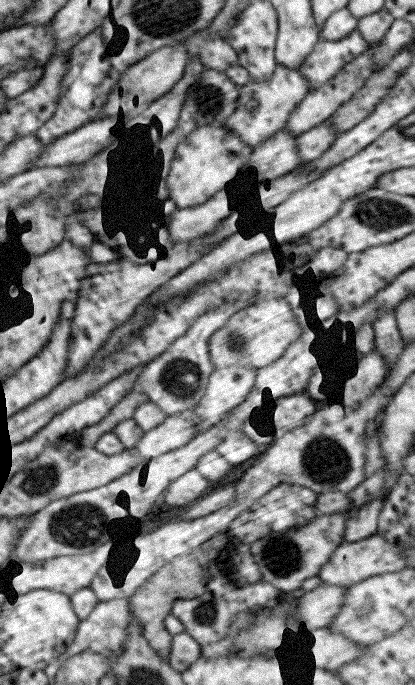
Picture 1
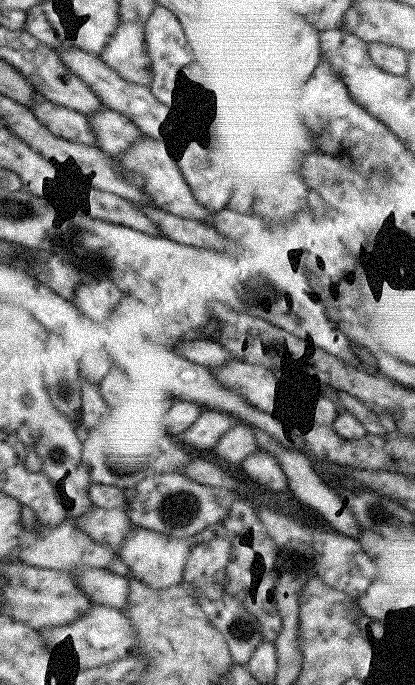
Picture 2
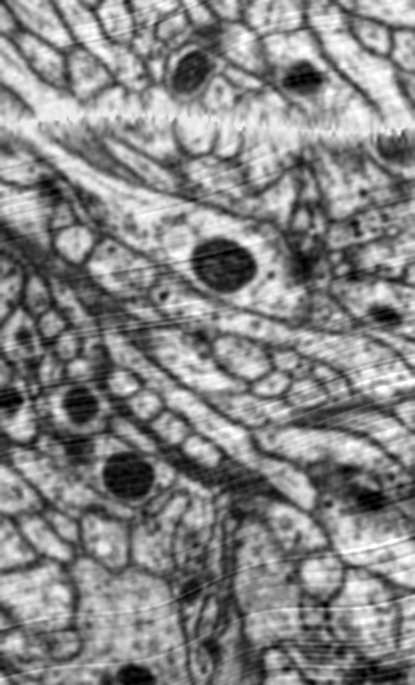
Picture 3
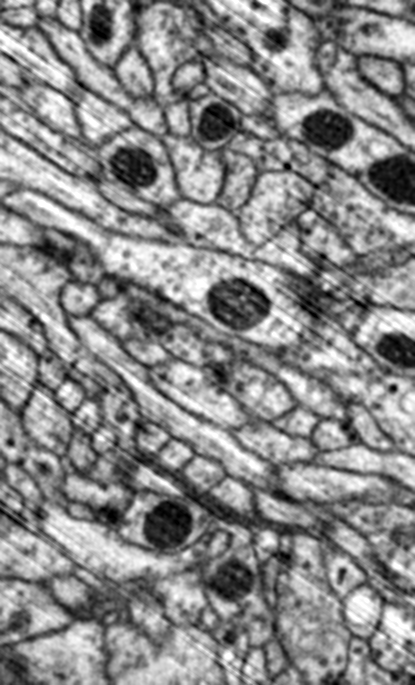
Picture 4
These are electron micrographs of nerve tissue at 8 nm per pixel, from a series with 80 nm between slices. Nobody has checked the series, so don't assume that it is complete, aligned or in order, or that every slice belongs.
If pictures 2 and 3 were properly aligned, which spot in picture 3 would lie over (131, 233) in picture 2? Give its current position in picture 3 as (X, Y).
(124, 182)

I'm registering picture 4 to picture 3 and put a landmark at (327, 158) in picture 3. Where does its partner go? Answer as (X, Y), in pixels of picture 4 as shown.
(335, 201)

